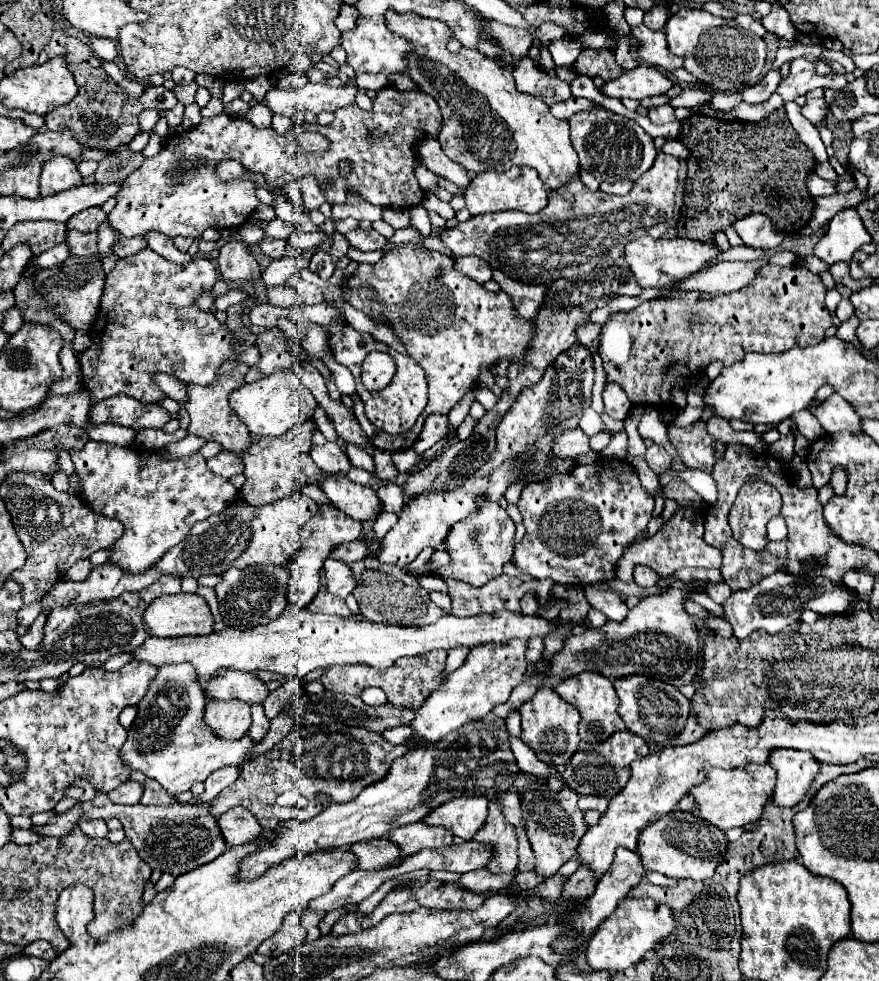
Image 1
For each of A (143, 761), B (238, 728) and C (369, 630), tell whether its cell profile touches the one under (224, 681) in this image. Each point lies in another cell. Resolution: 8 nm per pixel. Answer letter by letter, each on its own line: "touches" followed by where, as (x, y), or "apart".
A: touches (203, 689)
B: touches (228, 699)
C: touches (239, 670)

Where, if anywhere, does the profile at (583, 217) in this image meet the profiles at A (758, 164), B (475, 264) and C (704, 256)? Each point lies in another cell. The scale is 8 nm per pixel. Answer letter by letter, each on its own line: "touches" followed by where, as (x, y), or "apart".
A: touches (674, 196)
B: touches (478, 257)
C: touches (639, 237)

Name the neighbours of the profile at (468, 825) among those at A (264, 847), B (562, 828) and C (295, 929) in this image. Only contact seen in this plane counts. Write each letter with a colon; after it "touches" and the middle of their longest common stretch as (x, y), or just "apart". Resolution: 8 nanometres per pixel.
A: touches (452, 799)
B: apart
C: apart

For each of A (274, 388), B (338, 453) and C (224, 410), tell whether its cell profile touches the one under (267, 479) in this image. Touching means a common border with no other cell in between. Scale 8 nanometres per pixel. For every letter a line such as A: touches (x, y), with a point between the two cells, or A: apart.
A: touches (284, 432)
B: touches (314, 461)
C: touches (247, 447)

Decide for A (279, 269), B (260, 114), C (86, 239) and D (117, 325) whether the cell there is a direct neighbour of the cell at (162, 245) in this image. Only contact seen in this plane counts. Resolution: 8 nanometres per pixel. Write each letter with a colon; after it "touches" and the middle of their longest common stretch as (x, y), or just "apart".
A: apart
B: apart
C: apart
D: touches (168, 259)

